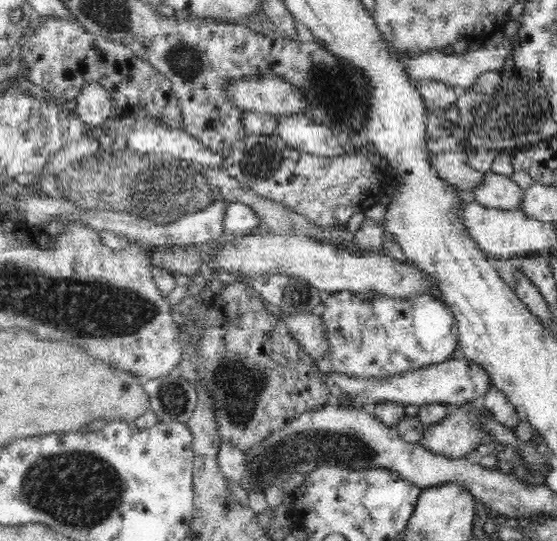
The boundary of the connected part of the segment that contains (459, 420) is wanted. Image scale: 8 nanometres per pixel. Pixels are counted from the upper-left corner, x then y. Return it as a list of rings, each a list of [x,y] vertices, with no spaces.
[[[460,409],[451,418],[424,428],[416,443],[430,454],[456,460],[465,458],[466,454],[475,450],[480,437],[484,436],[488,435],[480,429],[478,423],[470,421],[468,411]]]

